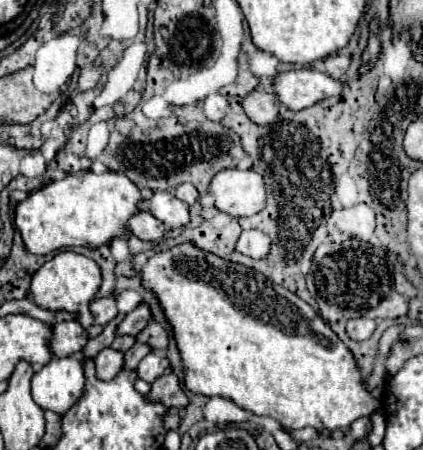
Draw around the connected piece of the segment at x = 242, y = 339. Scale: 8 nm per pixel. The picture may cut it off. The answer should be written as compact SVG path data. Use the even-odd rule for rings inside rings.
M185 243L153 255L143 269L143 285L153 289L173 327L183 359L185 385L193 393L233 399L255 415L275 419L285 431L313 427L319 433L347 433L351 423L377 409L349 347L311 305L289 289L271 283L255 269L229 263Z

